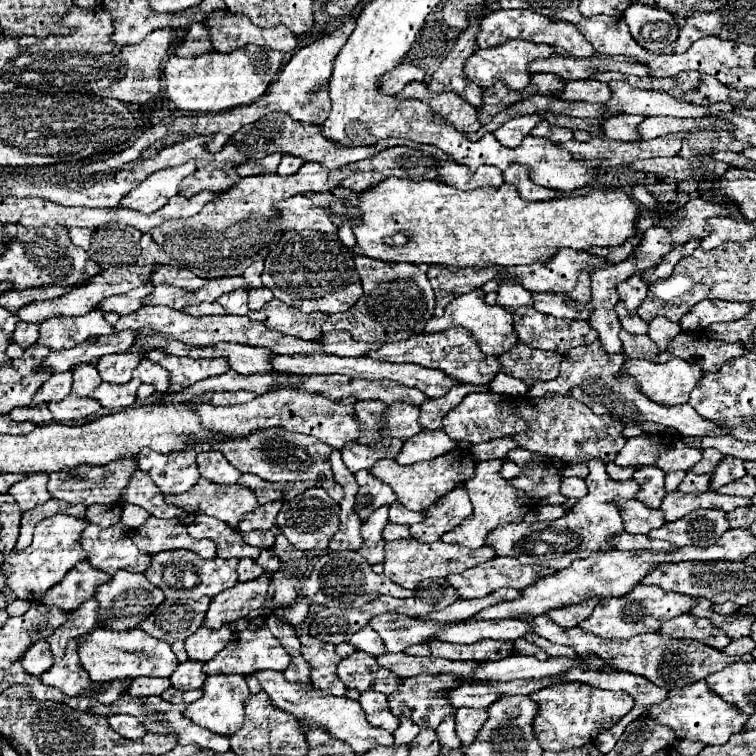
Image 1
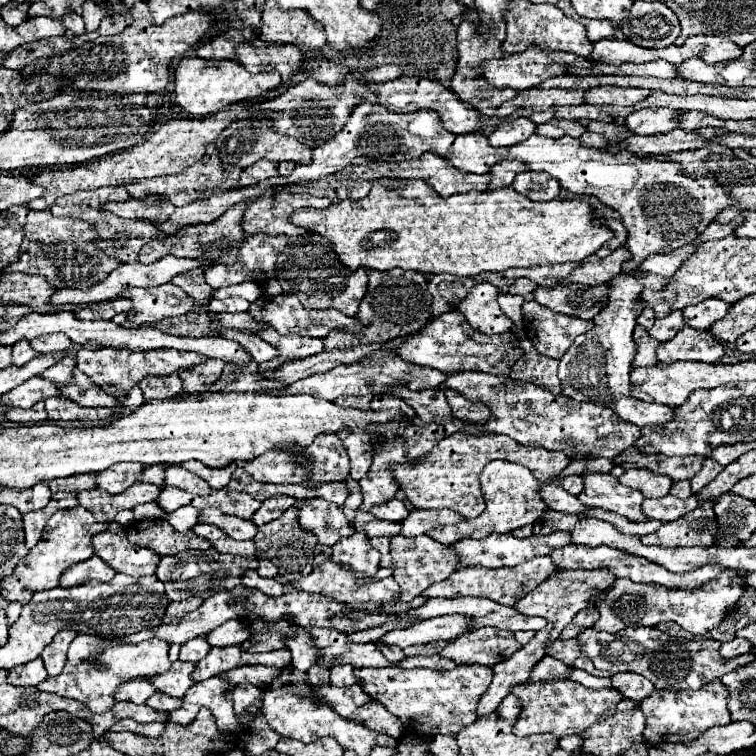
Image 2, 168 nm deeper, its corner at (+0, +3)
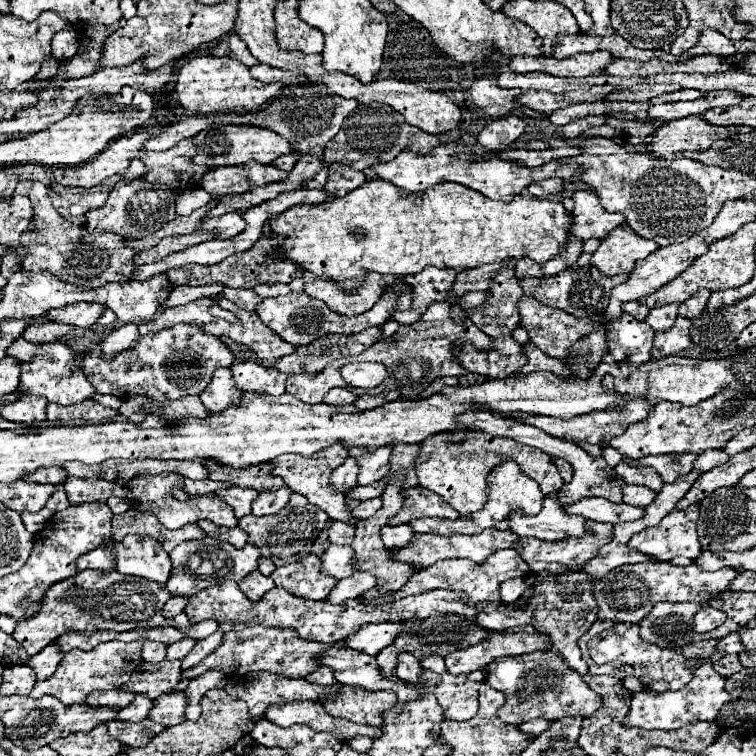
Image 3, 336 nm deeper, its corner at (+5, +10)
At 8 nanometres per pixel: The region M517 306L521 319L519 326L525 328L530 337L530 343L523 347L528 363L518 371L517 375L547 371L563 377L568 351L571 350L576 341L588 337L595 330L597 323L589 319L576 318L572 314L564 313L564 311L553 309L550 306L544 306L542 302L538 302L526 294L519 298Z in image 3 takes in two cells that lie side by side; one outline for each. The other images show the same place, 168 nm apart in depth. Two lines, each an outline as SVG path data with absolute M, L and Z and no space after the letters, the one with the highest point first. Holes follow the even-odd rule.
M526 294L519 298L517 306L521 319L519 326L527 331L530 343L538 346L546 356L557 358L565 365L567 365L568 351L571 350L571 347L581 338L588 337L597 325L595 321L576 318L576 316L564 313L562 310L544 306L542 302L538 302Z
M529 343L523 347L524 353L527 355L528 363L518 371L517 375L526 375L531 372L547 371L552 372L559 377L563 377L565 373L565 364L557 358L550 358L542 353L538 346Z

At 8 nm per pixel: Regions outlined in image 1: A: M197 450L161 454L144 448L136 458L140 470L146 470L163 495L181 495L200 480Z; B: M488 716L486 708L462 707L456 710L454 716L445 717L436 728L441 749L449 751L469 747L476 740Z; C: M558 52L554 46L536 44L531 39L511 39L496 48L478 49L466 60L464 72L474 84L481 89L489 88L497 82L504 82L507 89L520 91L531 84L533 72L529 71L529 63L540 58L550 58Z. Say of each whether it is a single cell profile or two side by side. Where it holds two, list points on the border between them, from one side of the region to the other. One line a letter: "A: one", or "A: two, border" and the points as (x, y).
A: one
B: two, border (454, 716), (455, 733), (462, 746)
C: one

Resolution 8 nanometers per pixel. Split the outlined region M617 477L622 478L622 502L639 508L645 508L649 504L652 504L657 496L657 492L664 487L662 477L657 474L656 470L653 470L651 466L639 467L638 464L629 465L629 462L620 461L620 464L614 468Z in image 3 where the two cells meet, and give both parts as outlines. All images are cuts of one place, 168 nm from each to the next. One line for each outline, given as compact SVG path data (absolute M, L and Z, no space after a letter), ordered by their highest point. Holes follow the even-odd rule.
M620 461L614 470L623 482L646 486L653 492L660 492L660 489L664 487L665 482L662 481L662 477L651 466L639 467L638 464L629 465L629 462Z
M623 482L622 484L622 502L639 508L645 508L652 504L657 496L657 492L653 492L646 488L646 486L629 484Z

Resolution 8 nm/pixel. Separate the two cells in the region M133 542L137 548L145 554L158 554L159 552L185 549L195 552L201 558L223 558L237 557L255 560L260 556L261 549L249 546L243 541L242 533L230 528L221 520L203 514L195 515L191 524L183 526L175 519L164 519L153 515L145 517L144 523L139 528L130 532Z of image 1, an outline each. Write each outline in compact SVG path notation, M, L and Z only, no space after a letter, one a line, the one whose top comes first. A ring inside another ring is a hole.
M203 514L195 515L187 532L193 539L208 539L216 544L216 557L229 559L237 557L255 560L260 556L261 549L249 546L243 541L242 533L230 528L221 520Z
M153 515L145 517L139 528L130 532L137 548L145 554L185 549L195 552L201 558L216 557L216 544L208 539L193 539L187 527L177 523L175 519L164 519Z

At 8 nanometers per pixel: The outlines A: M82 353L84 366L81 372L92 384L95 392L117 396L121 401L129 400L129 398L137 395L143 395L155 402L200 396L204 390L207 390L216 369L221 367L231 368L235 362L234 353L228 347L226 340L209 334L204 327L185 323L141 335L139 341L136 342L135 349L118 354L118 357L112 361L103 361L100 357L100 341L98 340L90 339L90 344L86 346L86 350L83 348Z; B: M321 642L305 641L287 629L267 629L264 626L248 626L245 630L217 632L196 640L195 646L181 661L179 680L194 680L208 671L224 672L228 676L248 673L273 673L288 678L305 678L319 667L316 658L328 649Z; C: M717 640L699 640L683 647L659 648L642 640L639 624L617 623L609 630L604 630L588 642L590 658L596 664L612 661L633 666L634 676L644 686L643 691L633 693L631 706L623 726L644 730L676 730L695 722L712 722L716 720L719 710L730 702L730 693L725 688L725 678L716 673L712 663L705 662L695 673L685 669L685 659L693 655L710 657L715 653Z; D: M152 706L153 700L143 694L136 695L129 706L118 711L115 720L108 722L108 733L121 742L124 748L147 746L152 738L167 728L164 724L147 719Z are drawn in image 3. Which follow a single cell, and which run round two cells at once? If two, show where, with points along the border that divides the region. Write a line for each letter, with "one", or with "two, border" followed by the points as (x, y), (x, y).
A: one
B: two, border (223, 633), (219, 644), (214, 650), (190, 668), (181, 670)
C: two, border (693, 673), (685, 685), (677, 689), (663, 691), (645, 689)
D: two, border (115, 719), (132, 722), (146, 719)

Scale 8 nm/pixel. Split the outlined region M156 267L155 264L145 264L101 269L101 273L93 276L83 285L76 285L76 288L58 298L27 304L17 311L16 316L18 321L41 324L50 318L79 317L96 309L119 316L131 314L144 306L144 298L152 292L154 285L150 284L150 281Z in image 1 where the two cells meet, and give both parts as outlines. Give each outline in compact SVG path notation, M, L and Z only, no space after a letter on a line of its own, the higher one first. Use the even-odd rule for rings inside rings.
M145 264L144 266L130 265L118 266L108 269L101 269L101 273L90 278L88 282L83 285L76 285L76 288L71 289L70 292L63 294L55 299L32 302L25 305L16 316L18 321L29 322L34 324L41 324L50 318L57 318L58 316L65 317L79 317L88 314L92 310L96 310L99 303L109 296L125 294L141 285L150 283L152 274L156 271L157 265Z
M147 283L125 294L109 296L99 303L97 310L104 313L119 314L119 316L131 314L144 306L144 298L152 292L153 288L153 284Z

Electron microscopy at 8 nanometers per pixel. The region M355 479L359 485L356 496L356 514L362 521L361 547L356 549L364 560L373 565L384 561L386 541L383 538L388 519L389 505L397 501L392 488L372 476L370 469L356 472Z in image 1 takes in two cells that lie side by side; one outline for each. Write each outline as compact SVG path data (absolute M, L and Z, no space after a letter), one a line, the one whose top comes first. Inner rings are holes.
M370 469L356 472L355 479L359 485L355 511L361 521L368 519L372 512L377 511L377 508L397 501L392 488L385 482L378 480L377 477L372 476Z
M389 505L377 508L377 511L372 512L372 515L361 525L361 547L356 549L364 560L373 565L381 564L384 561L386 541L383 538L385 525L390 523L388 519Z

